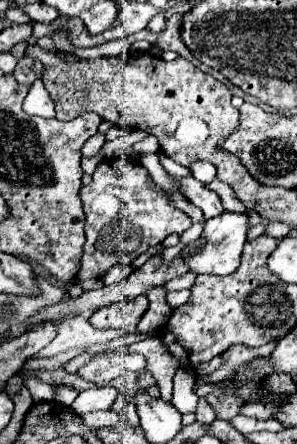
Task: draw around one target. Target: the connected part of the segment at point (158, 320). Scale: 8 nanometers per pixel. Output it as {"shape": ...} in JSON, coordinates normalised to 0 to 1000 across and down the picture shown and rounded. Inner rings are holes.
{"shape":[[[515,646],[502,651],[495,660],[495,673],[502,676],[502,691],[488,700],[488,709],[475,714],[461,732],[461,745],[468,750],[508,750],[508,745],[542,745],[576,714],[576,691],[562,687],[556,678],[556,655],[549,646]]]}

